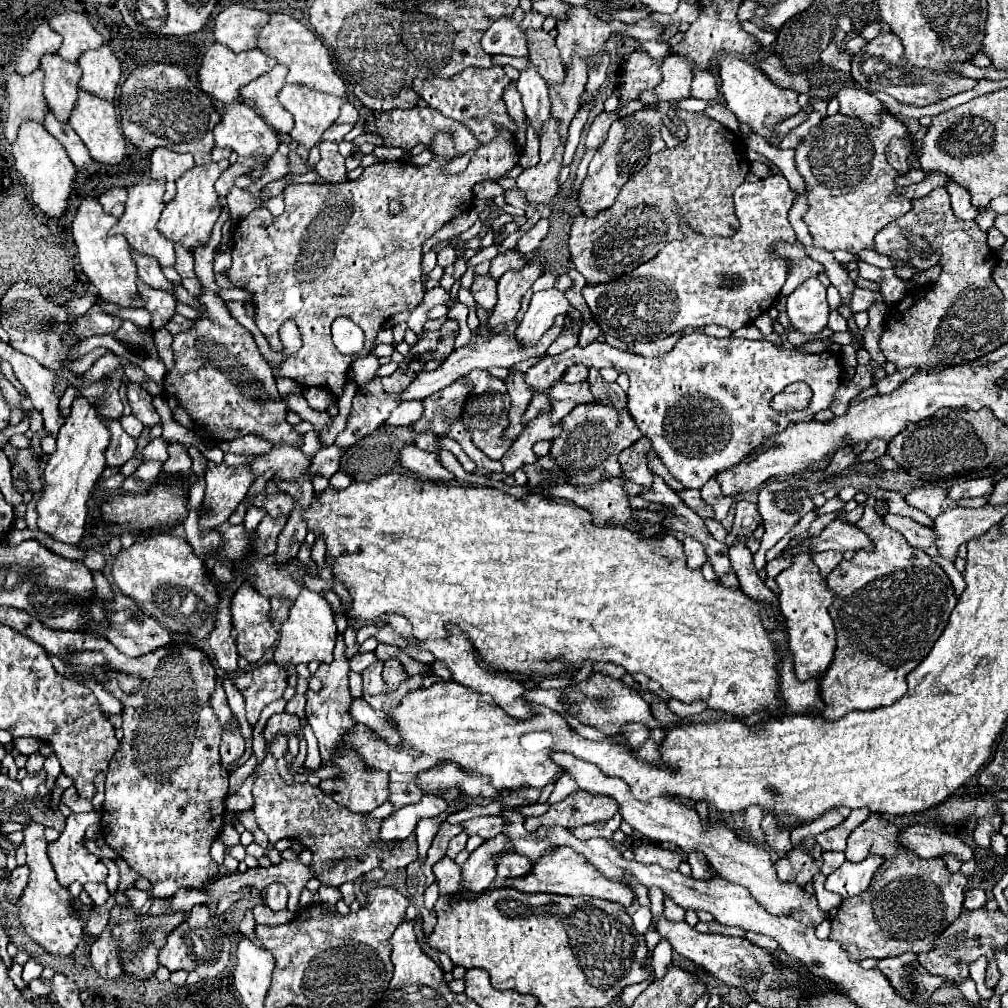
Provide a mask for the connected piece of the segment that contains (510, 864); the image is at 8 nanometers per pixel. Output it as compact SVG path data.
M501 853L497 857L495 885L503 885L507 879L523 879L523 875L527 875L527 871L531 871L533 865L533 859L527 859L519 853Z

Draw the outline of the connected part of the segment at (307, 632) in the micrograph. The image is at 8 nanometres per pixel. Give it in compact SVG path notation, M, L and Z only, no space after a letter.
M303 589L289 611L289 619L281 625L281 637L275 647L275 663L283 669L299 663L311 663L311 661L331 663L335 639L337 639L337 625L329 603L321 595Z

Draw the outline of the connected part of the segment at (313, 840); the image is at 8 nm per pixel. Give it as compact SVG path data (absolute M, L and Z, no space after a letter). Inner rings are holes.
M273 755L265 757L265 761L257 767L255 775L257 777L253 785L253 813L259 827L269 835L271 843L277 843L279 839L291 839L311 849L311 867L321 883L339 887L345 881L355 881L371 869L379 867L385 871L395 871L407 867L417 859L417 843L413 837L401 841L395 849L379 849L379 819L367 821L365 815L353 815L347 807L335 803L319 787L285 785L283 777L275 769ZM333 859L339 859L339 863L331 867L329 863Z

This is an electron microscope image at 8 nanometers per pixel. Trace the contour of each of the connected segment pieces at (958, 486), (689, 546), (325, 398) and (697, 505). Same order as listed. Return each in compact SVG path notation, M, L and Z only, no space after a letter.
M983 477L983 479L969 479L969 481L959 481L955 483L949 493L951 499L961 499L961 497L987 497L993 491L991 485L991 477Z
M685 537L683 545L685 545L685 555L687 555L687 565L693 567L693 569L701 569L703 563L707 561L707 555L705 555L703 547L691 537Z
M303 387L303 397L309 401L313 409L321 409L321 411L327 411L329 403L333 401L329 391L325 391L323 387Z
M687 489L687 491L681 491L679 497L687 503L687 507L691 507L699 517L703 519L711 519L713 517L713 509L711 505L707 505L703 499L701 499L701 493L697 489Z

